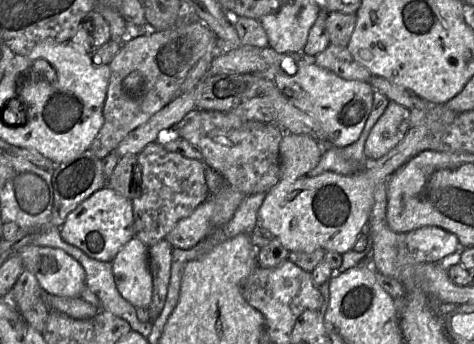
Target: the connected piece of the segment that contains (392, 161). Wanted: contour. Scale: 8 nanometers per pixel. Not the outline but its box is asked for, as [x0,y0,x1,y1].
[257,105,458,255]

